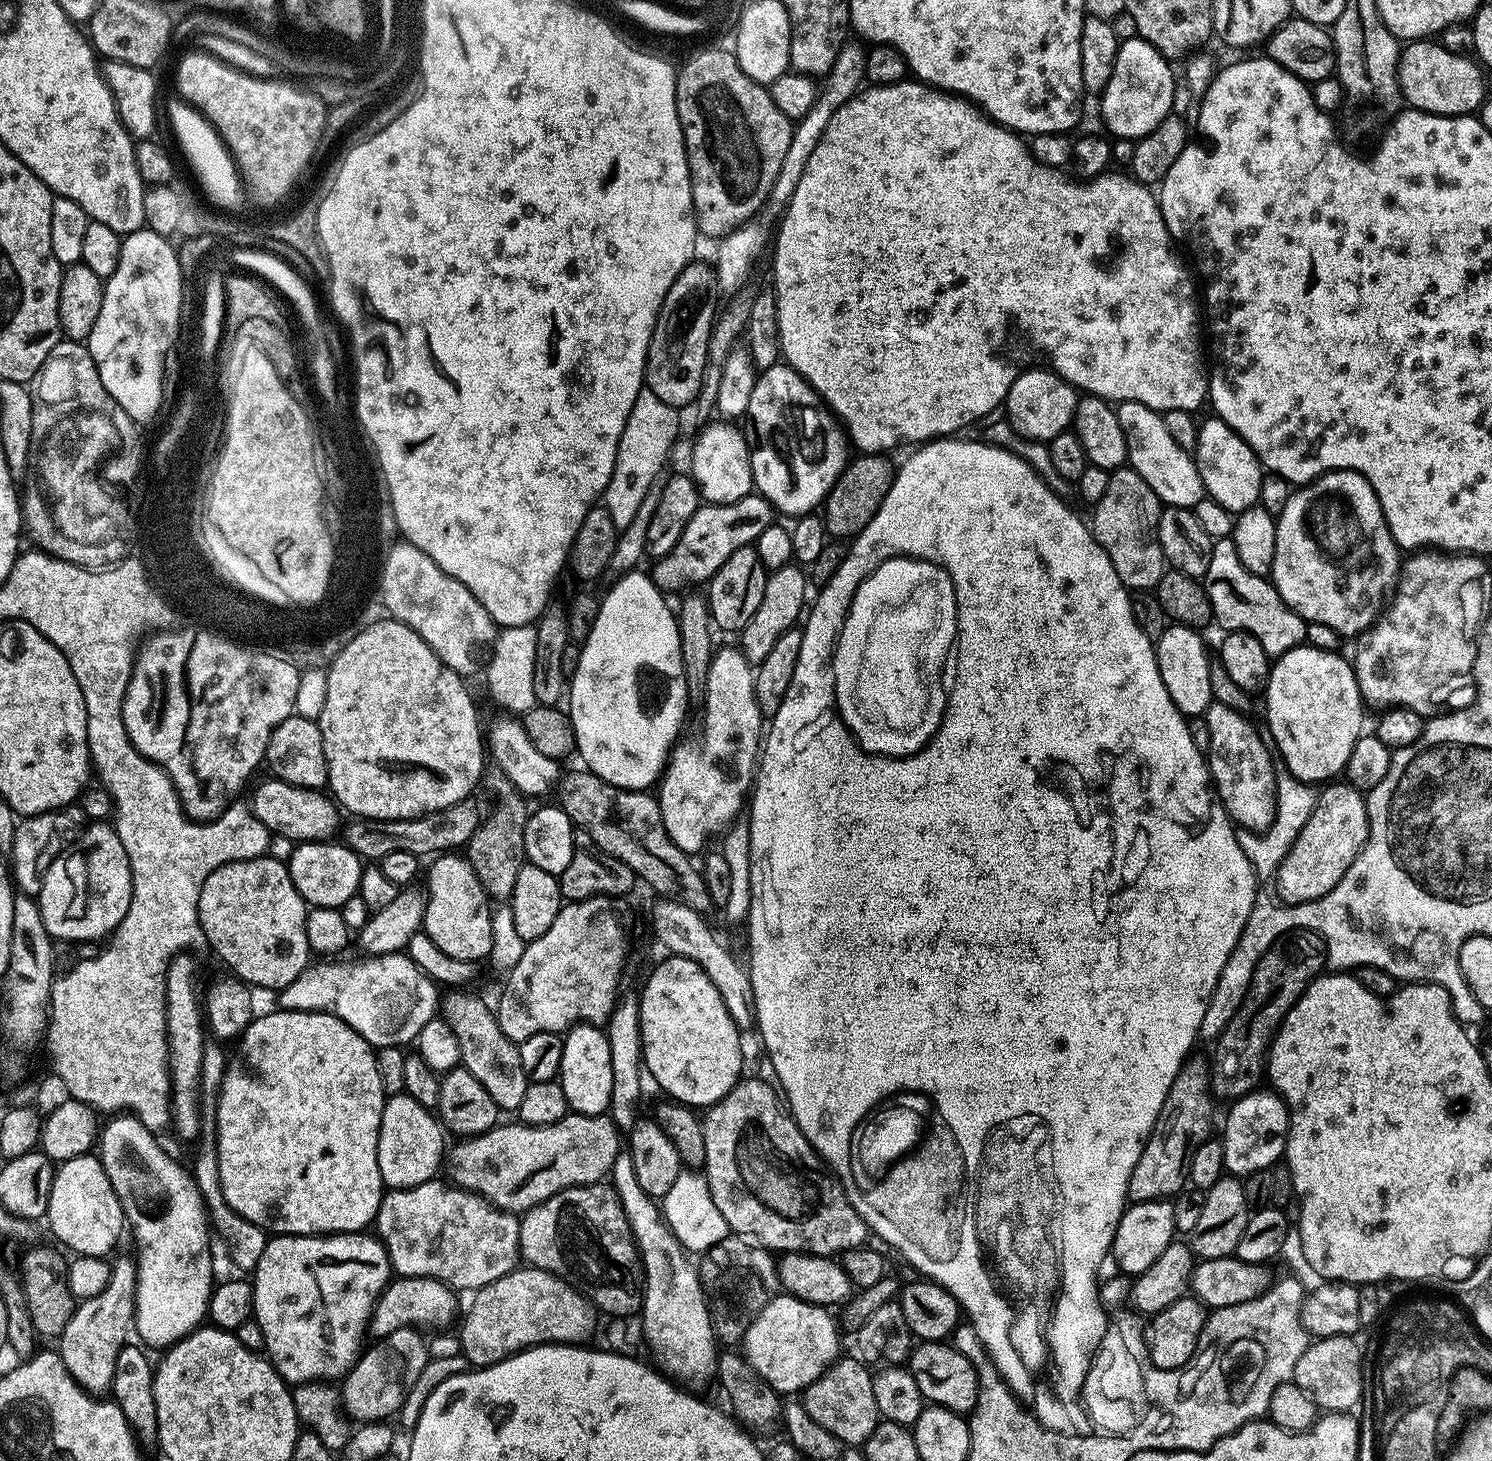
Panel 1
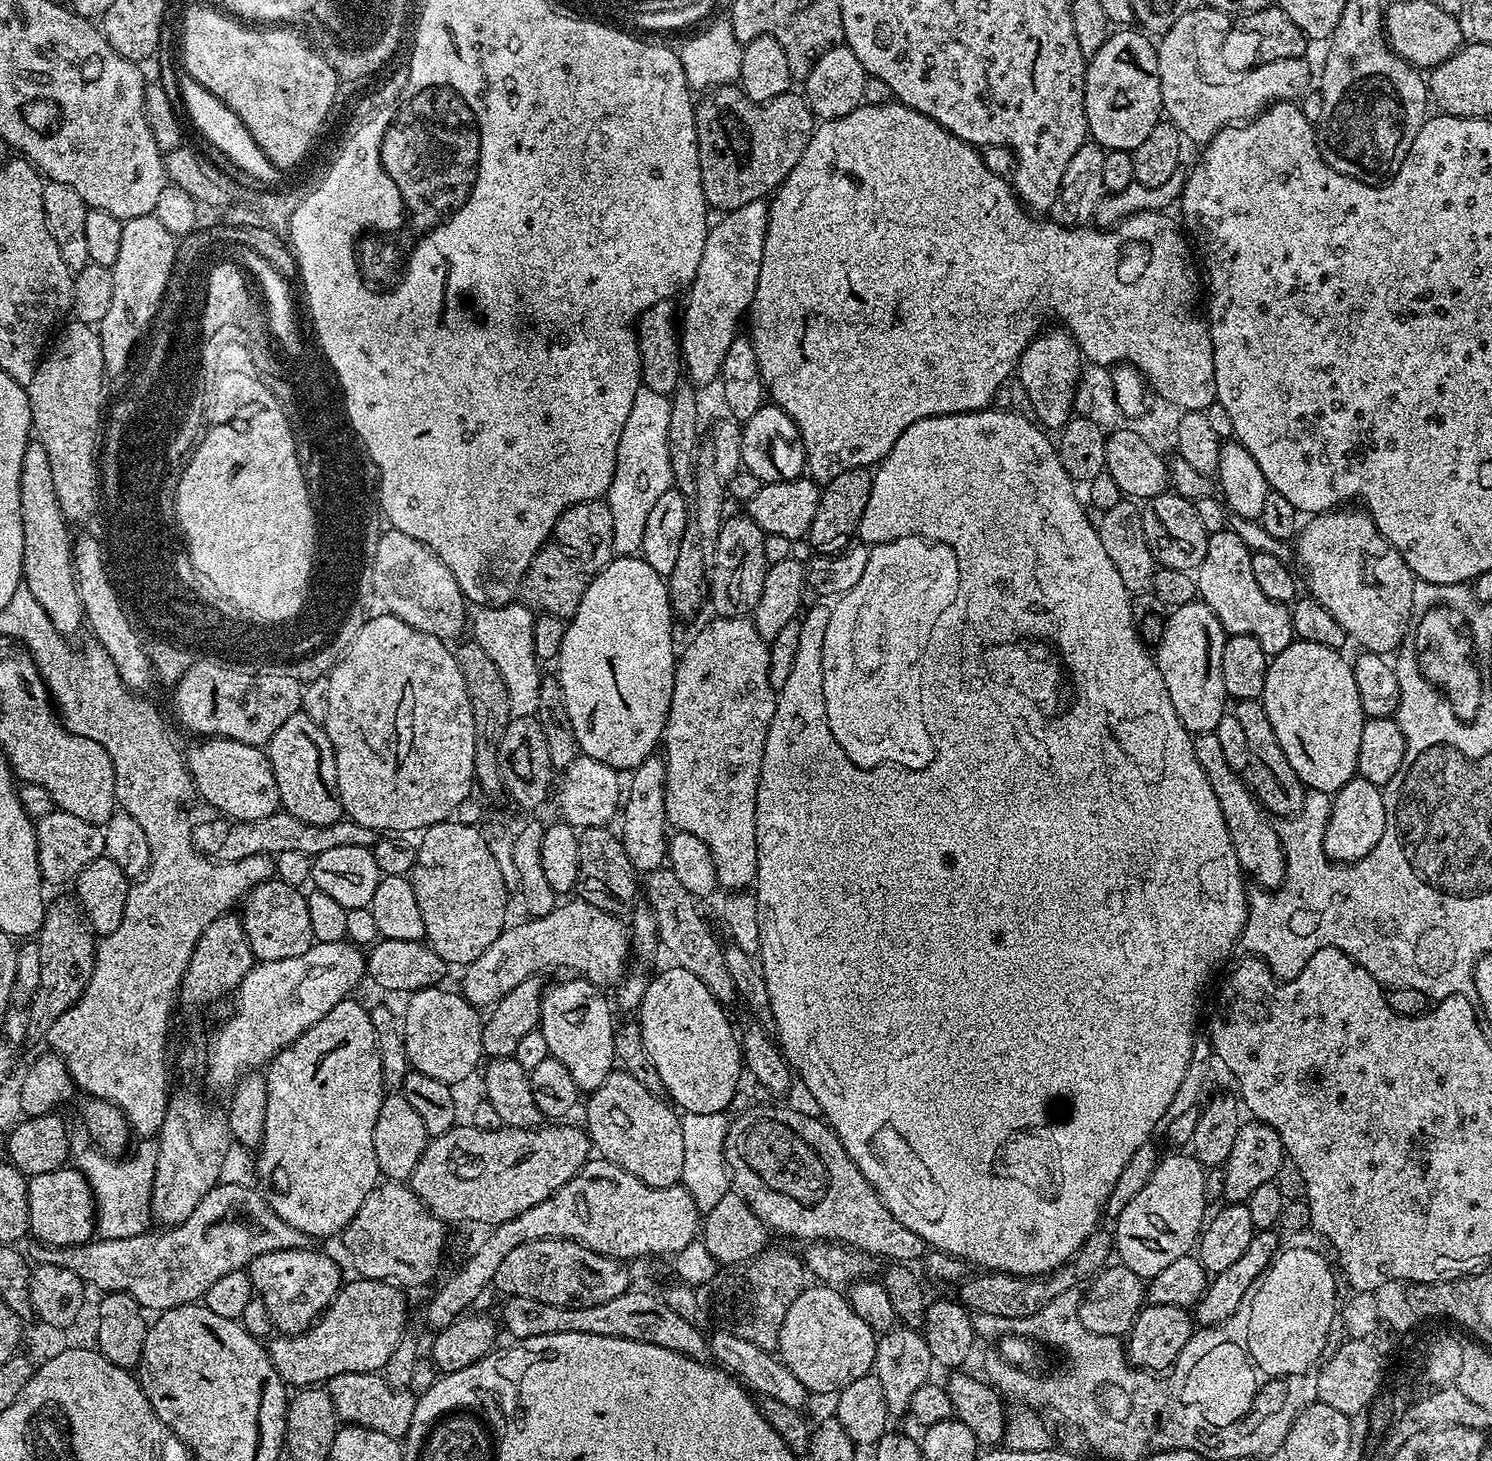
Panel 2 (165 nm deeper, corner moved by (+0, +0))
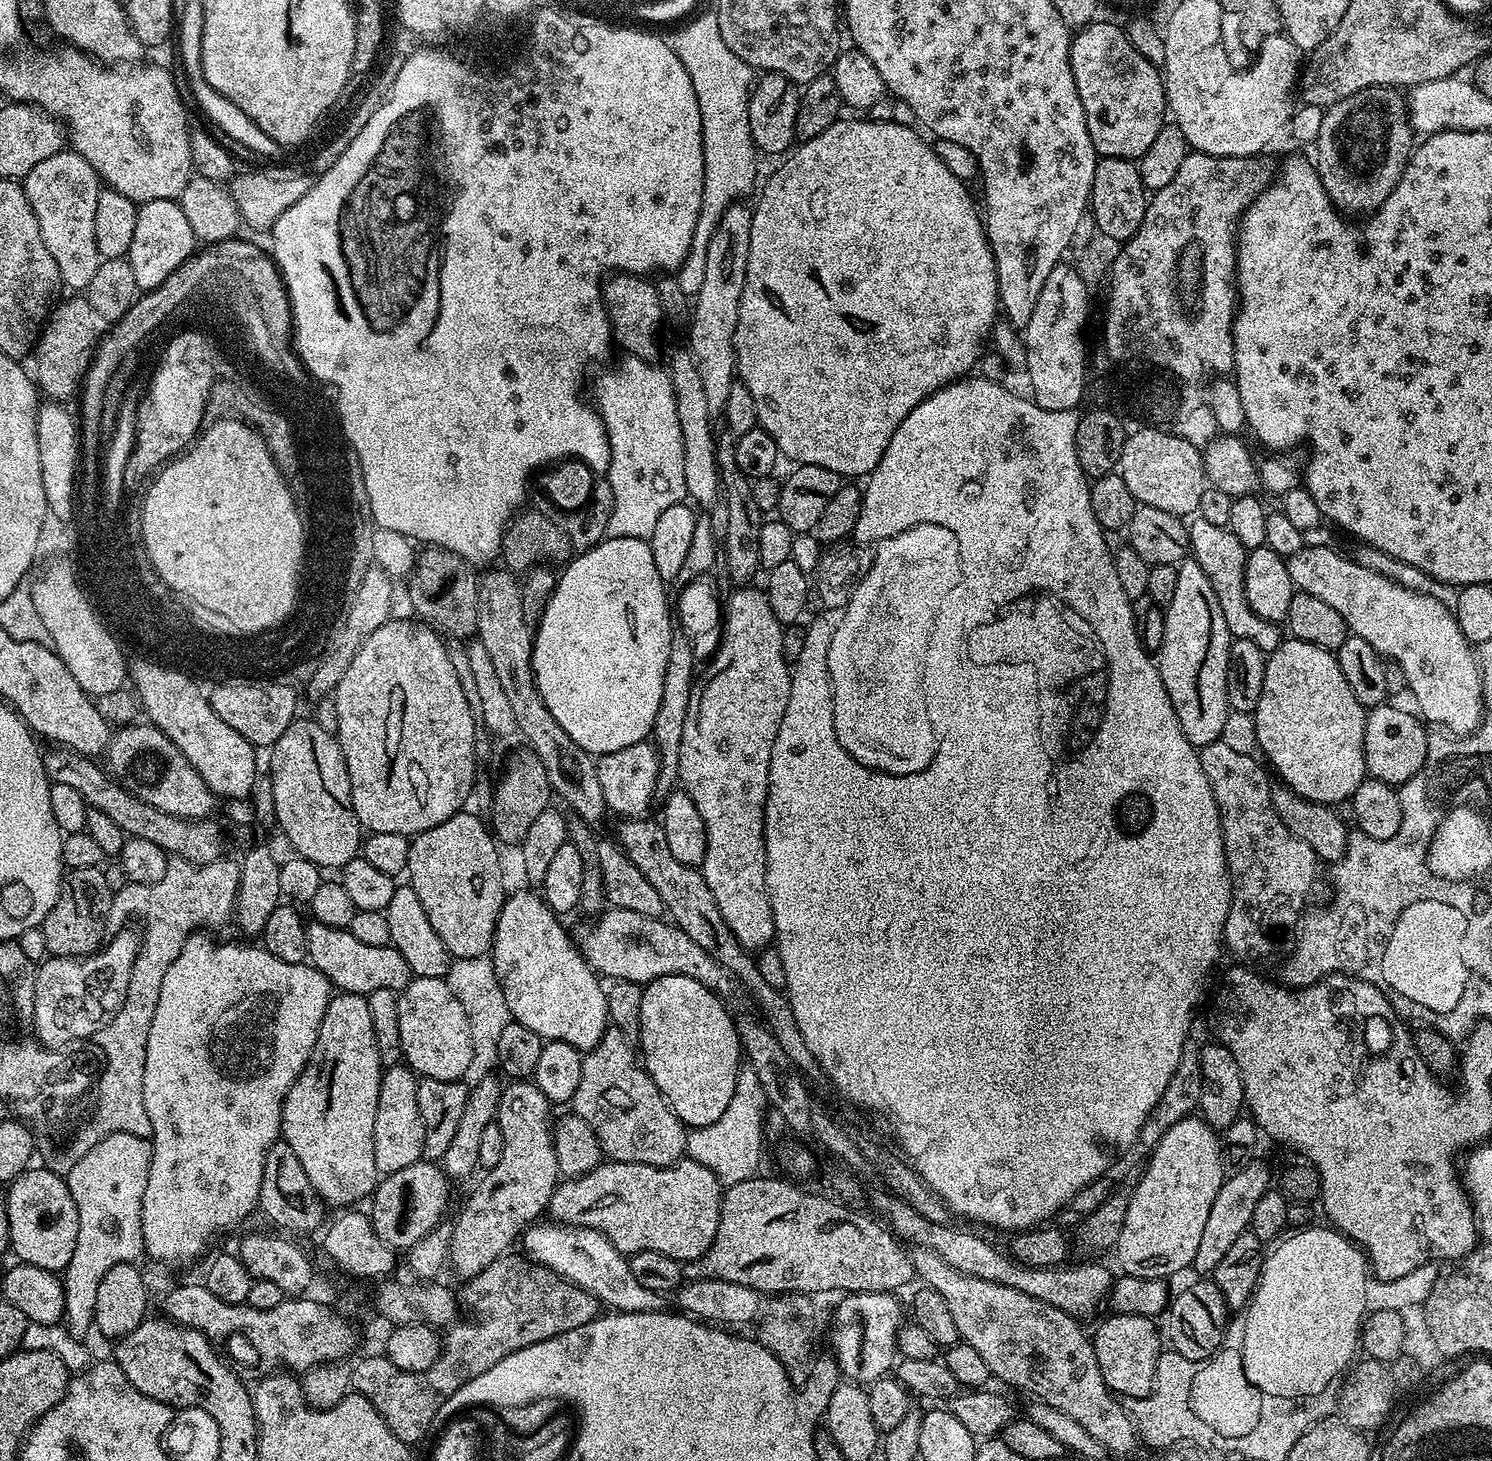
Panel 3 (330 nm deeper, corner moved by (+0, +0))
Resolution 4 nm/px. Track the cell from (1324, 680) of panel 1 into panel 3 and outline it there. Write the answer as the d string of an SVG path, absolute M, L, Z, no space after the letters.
M1295 638L1285 639L1268 656L1268 665L1266 666L1266 682L1262 682L1262 698L1258 702L1255 713L1256 729L1258 730L1259 751L1264 752L1263 759L1270 765L1271 771L1281 776L1283 787L1294 790L1302 798L1312 800L1316 804L1327 804L1329 806L1340 806L1340 803L1351 801L1354 790L1358 790L1360 783L1366 778L1366 769L1364 767L1364 717L1366 710L1354 698L1354 690L1350 690L1350 685L1346 683L1346 677L1338 666L1333 653L1322 650L1318 646L1310 646L1310 642L1302 642Z

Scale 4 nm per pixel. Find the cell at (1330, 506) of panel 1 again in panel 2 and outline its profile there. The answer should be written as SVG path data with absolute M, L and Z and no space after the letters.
M1341 506L1330 512L1322 512L1311 517L1312 520L1308 525L1299 529L1298 535L1294 540L1294 552L1298 557L1300 556L1300 564L1304 567L1304 572L1308 575L1308 588L1311 599L1317 600L1322 606L1326 606L1326 610L1330 610L1330 614L1334 614L1334 618L1341 624L1342 630L1346 630L1349 641L1355 642L1357 640L1361 645L1359 646L1365 652L1378 652L1381 654L1392 654L1397 651L1399 645L1403 642L1404 636L1409 635L1410 625L1413 623L1412 601L1414 593L1414 584L1416 577L1406 566L1406 562L1402 558L1402 554L1390 542L1386 542L1386 538L1378 530L1378 526L1374 523L1371 516L1367 512L1361 510L1356 506Z

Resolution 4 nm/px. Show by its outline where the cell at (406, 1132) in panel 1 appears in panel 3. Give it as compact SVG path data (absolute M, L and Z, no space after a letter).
M401 1062L393 1068L384 1068L378 1090L378 1114L374 1114L374 1166L377 1173L387 1174L414 1166L424 1155L424 1127L422 1114L418 1114L418 1077L407 1064Z

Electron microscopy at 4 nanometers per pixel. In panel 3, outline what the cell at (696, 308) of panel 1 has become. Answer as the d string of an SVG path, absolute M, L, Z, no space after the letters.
M630 272L609 275L602 284L604 308L608 311L608 323L612 325L615 343L621 344L625 353L649 362L655 361L660 352L660 324L665 323L662 302L651 279L634 276Z

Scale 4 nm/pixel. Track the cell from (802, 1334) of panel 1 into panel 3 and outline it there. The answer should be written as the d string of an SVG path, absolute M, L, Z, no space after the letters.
M849 1292L832 1316L832 1349L835 1363L849 1381L861 1386L883 1380L893 1371L897 1359L896 1335L900 1333L902 1317L897 1297L891 1292Z

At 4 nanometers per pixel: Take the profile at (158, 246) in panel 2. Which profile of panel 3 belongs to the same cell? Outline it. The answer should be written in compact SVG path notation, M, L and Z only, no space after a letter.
M155 200L138 207L138 223L134 225L134 239L130 241L130 250L126 259L130 262L130 270L134 272L137 289L157 288L186 258L197 251L198 241L194 230L190 230L190 222L186 214L182 214L182 206L176 200Z

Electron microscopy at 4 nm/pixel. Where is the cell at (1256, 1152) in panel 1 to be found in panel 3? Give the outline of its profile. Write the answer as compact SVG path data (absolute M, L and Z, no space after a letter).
M1253 1162L1250 1166L1246 1166L1246 1170L1227 1177L1218 1190L1214 1206L1210 1206L1210 1218L1206 1218L1206 1227L1202 1229L1202 1242L1198 1242L1198 1254L1194 1254L1191 1262L1191 1267L1200 1271L1197 1273L1211 1274L1218 1266L1218 1262L1222 1262L1222 1257L1230 1251L1231 1244L1243 1232L1249 1231L1258 1198L1269 1192L1274 1184L1274 1172L1272 1176L1271 1170L1260 1163Z

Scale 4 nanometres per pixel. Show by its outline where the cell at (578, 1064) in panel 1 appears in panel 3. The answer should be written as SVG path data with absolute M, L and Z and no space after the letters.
M532 890L513 891L511 895L507 897L502 906L502 910L498 914L498 922L496 923L496 933L492 939L492 950L490 957L493 962L494 974L497 975L497 980L501 984L502 992L506 998L506 1005L509 1006L509 1014L511 1019L515 1023L526 1026L530 1030L534 1030L534 1034L538 1034L541 1040L547 1042L550 1040L557 1040L558 1042L570 1042L570 1046L579 1048L581 1050L587 1050L598 1046L598 1042L602 1038L605 1028L609 1027L610 1021L608 1019L608 993L605 985L602 983L601 977L597 975L591 965L587 963L584 957L581 956L579 947L568 937L566 929L560 925L561 917L557 913L553 912L549 908L546 901L544 901L543 895L530 892Z

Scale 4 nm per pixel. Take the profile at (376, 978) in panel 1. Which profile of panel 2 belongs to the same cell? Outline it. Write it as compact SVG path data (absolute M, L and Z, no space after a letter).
M581 900L561 903L550 914L524 919L524 922L507 925L493 945L464 972L462 994L477 1006L495 1006L522 982L533 979L540 970L566 966L576 970L583 979L597 986L616 986L626 975L627 958L630 958L629 931L624 922L613 913L599 910Z

